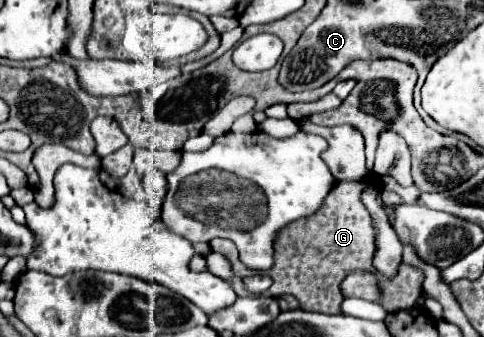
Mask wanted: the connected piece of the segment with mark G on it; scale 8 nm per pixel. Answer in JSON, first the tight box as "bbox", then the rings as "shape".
{"bbox":[263,181,375,313],"shape":[[[351,181],[338,182],[325,198],[323,206],[313,215],[313,219],[297,219],[297,223],[291,223],[289,227],[283,227],[277,233],[277,245],[275,245],[275,257],[273,257],[273,267],[265,271],[271,279],[273,285],[263,293],[265,297],[279,297],[279,295],[293,295],[299,299],[301,309],[305,311],[317,311],[317,313],[341,313],[341,303],[343,303],[343,293],[341,293],[341,283],[351,271],[373,272],[372,258],[375,245],[375,229],[371,225],[369,215],[360,215],[360,204],[362,191],[369,186],[360,186]]]}

